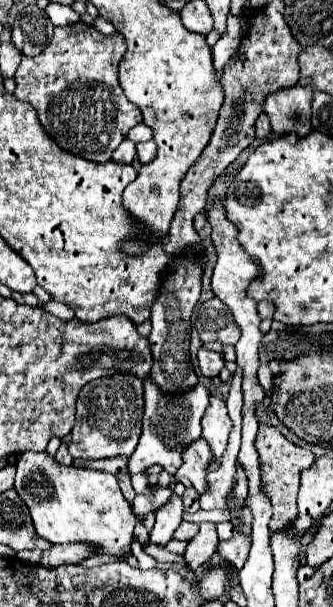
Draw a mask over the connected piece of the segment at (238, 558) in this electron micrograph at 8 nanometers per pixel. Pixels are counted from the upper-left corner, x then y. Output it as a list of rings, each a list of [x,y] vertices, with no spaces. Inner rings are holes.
[[[237,533],[229,541],[221,541],[217,545],[217,553],[229,563],[235,565],[235,569],[241,569],[247,561],[247,553],[251,549],[251,537],[245,533]]]

